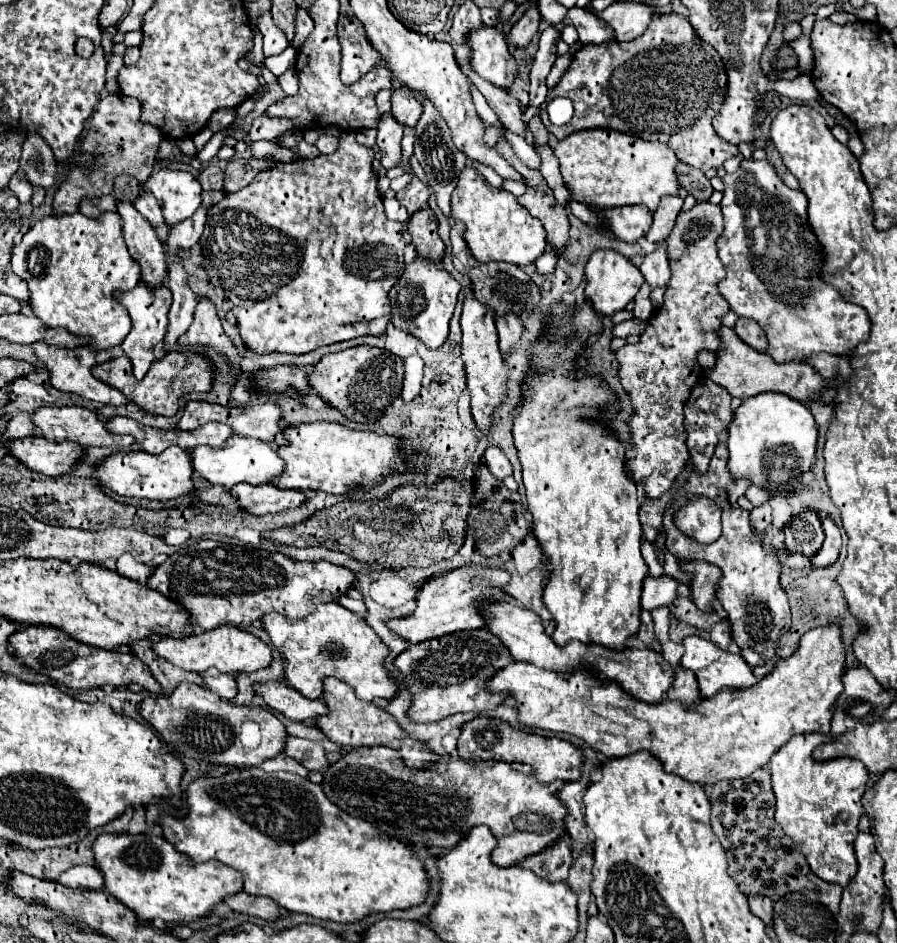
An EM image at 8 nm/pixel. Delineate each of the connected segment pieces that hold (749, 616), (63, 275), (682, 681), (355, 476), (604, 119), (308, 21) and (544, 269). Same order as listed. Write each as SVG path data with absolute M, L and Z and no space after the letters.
M718 442L708 472L704 476L692 472L692 476L688 478L688 486L684 488L686 492L678 494L686 498L704 496L704 498L714 500L722 510L722 536L712 544L700 544L694 538L686 538L686 534L682 534L676 528L674 534L666 534L666 548L674 556L682 556L682 560L690 558L690 560L702 560L702 562L720 566L722 586L718 588L718 600L722 608L728 612L734 642L738 646L750 646L750 648L770 646L764 652L760 652L760 656L766 662L778 662L780 660L776 654L778 640L792 626L788 598L778 582L780 562L774 554L766 554L762 550L762 534L750 526L748 512L736 504L736 500L746 492L750 484L742 480L734 480L726 468L726 462L728 462L726 444Z
M106 212L100 218L88 218L84 214L64 214L46 216L36 222L22 238L22 242L12 250L12 272L28 282L30 308L50 328L64 328L74 336L90 338L88 348L94 352L110 350L120 346L130 332L130 316L122 304L114 300L114 292L126 292L138 286L140 266L130 256L124 236L122 218L118 212Z
M676 666L674 670L676 670L676 680L674 680L674 686L666 694L668 700L676 700L684 706L694 706L694 704L702 702L696 676L690 670L684 670L680 666Z
M316 422L288 426L284 428L284 438L288 444L278 448L278 456L284 460L284 470L272 482L278 488L346 494L358 486L374 486L384 474L404 470L404 456L398 452L400 442L394 436L352 430L332 422Z
M664 12L664 14L658 14L658 18L654 18L654 22L650 22L650 28L642 36L638 36L630 42L612 40L612 42L604 42L604 44L582 46L574 54L574 60L572 60L568 72L560 78L558 86L548 90L548 96L546 96L546 104L552 102L556 96L570 98L574 102L574 118L566 126L554 126L548 120L546 104L542 106L540 118L542 118L544 128L548 132L552 132L558 140L562 140L564 136L570 136L572 132L580 132L580 130L610 128L610 130L618 130L622 134L630 134L634 138L662 142L674 150L674 154L678 156L680 162L690 164L702 172L706 172L710 168L722 170L722 164L728 158L734 158L740 154L738 146L720 138L712 126L714 116L724 106L726 92L728 92L728 72L726 72L724 60L718 56L714 46L704 42L694 32L688 18L674 14L674 12Z
M299 8L296 15L296 30L295 38L296 43L302 44L306 38L310 35L314 28L314 22L308 12Z
M546 250L538 260L536 260L536 272L538 274L552 274L554 266L556 266L558 256L554 256L552 250Z

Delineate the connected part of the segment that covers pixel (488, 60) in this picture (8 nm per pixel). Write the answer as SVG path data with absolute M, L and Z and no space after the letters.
M480 26L480 28L472 30L468 34L468 46L470 46L470 64L478 76L482 76L484 80L492 82L498 88L510 88L512 86L512 80L516 76L516 60L508 50L506 36L498 28Z

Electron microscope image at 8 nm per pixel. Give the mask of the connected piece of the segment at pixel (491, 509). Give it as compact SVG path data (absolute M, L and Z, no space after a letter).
M482 464L478 470L478 480L476 480L476 490L472 496L470 512L466 518L468 524L468 534L472 534L476 542L476 550L482 556L502 556L502 554L512 554L518 544L524 542L528 536L528 522L522 510L522 500L518 492L510 492L502 482L498 482L490 470Z

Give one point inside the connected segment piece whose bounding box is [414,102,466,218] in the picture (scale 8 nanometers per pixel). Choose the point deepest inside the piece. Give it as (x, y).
(442, 161)

